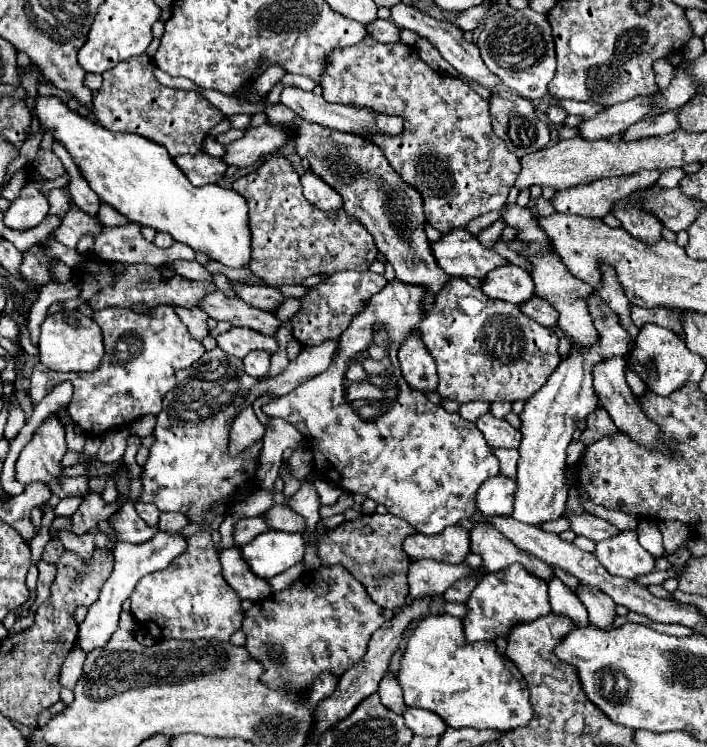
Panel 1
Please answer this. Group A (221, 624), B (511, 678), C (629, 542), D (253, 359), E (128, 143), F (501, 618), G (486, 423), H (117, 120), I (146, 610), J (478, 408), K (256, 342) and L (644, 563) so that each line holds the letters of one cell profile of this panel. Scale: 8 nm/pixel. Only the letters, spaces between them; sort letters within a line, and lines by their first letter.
A I
B
C L
D
E
F
G
H
J
K

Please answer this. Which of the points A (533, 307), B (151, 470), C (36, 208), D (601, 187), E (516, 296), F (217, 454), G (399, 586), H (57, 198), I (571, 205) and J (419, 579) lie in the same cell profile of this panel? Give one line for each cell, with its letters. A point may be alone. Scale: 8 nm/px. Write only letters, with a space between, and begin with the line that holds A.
A
B F
C
D I
E
G
H
J

